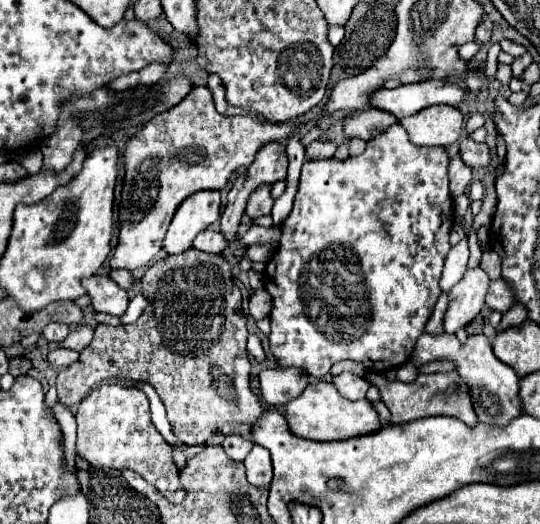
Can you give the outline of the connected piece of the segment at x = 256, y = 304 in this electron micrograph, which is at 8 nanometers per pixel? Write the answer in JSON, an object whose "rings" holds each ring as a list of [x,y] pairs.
{"rings":[[[265,287],[255,289],[253,295],[251,295],[251,299],[249,299],[249,315],[253,315],[257,321],[263,319],[263,317],[267,317],[271,313],[271,303],[273,303],[273,299],[267,293]]]}

